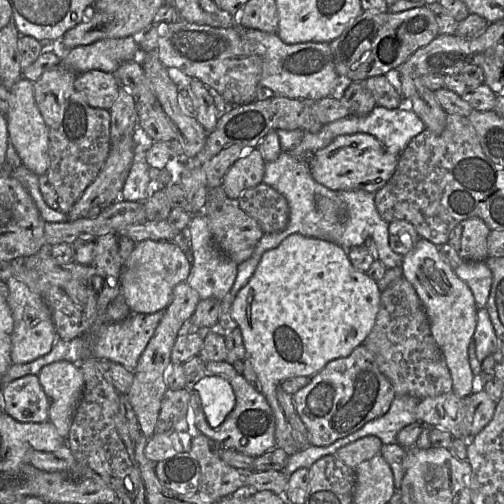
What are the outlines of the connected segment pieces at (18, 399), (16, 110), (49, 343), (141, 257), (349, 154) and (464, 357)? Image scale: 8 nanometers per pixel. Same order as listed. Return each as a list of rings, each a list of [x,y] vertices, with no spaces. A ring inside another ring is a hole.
[[[26,375],[1,386],[4,412],[18,422],[42,423],[49,420],[49,399],[38,375]]]
[[[22,77],[10,89],[10,108],[6,114],[8,136],[22,164],[38,176],[46,174],[50,165],[49,130],[37,107],[33,82]]]
[[[16,278],[6,281],[7,303],[11,310],[14,328],[12,332],[12,364],[25,364],[48,354],[58,339],[51,312],[42,297],[32,292],[26,284]]]
[[[144,240],[136,244],[121,274],[121,293],[130,310],[137,313],[165,310],[172,300],[174,287],[188,279],[191,264],[184,251],[172,241]]]
[[[366,133],[340,135],[328,146],[316,151],[308,161],[312,177],[332,190],[365,190],[375,193],[393,176],[399,154]]]
[[[420,238],[415,247],[403,256],[403,276],[414,286],[429,318],[431,333],[443,353],[452,376],[452,391],[461,398],[472,392],[472,372],[468,347],[477,324],[477,305],[469,286],[454,272],[438,247]]]

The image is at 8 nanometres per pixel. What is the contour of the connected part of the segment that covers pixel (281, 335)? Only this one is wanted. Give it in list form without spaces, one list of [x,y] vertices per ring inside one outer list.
[[[293,234],[284,239],[278,247],[270,249],[262,255],[254,274],[248,283],[242,287],[235,296],[231,309],[231,317],[236,321],[238,327],[242,331],[242,339],[246,347],[247,357],[251,360],[256,374],[262,384],[261,393],[265,396],[272,409],[275,418],[276,447],[282,448],[289,456],[297,453],[300,449],[292,436],[292,428],[287,420],[287,417],[278,402],[276,394],[277,386],[280,385],[281,381],[287,378],[297,376],[313,377],[331,360],[350,355],[357,346],[364,342],[375,325],[376,317],[380,308],[380,295],[381,292],[378,288],[377,282],[366,273],[358,271],[353,267],[346,249],[327,240],[308,237],[301,234]]]

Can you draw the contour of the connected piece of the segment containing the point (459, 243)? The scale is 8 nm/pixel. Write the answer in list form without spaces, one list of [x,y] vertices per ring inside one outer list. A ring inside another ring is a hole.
[[[478,217],[461,221],[451,233],[448,244],[464,261],[486,261],[487,239],[491,229]]]

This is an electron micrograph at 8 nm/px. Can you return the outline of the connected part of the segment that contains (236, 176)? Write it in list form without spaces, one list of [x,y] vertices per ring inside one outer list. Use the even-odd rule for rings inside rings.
[[[256,148],[247,150],[227,170],[222,187],[231,200],[237,200],[242,193],[263,182],[265,160]]]

